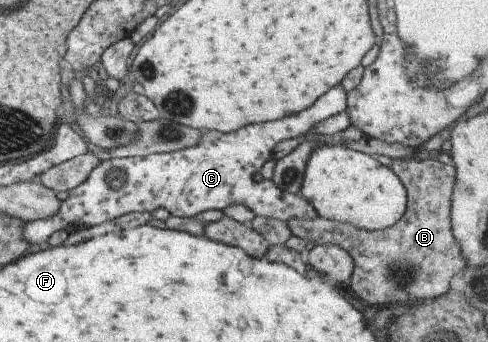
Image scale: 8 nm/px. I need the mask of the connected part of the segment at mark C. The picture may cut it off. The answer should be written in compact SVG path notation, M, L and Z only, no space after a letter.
M338 84L320 98L317 98L312 106L275 121L249 124L229 133L206 130L206 132L202 132L200 142L196 146L172 151L171 153L154 153L142 157L113 157L109 160L103 160L102 164L98 164L90 172L90 176L84 184L80 184L74 190L69 190L68 198L62 201L58 212L54 216L46 218L46 220L30 221L30 224L26 224L22 228L22 238L28 244L36 246L36 244L46 242L56 232L96 226L96 224L102 224L106 220L119 218L123 214L130 212L151 213L158 208L166 208L172 216L193 217L208 210L224 210L233 205L243 205L254 212L256 218L259 216L270 217L285 223L292 220L292 218L314 220L314 218L318 218L316 209L303 198L302 194L292 194L280 190L272 180L254 182L252 178L256 172L260 172L260 168L265 162L273 158L272 149L278 142L287 138L304 136L304 134L310 132L310 128L314 130L314 126L318 122L342 114L342 112L346 112L346 109L346 92L342 85Z

